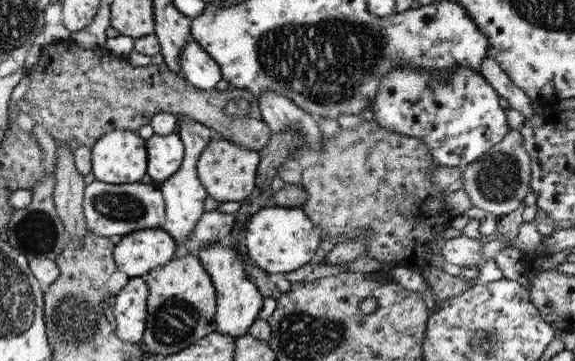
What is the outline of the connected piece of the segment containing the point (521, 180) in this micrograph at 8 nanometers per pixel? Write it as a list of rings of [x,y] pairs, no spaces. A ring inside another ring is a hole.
[[[512,129],[482,158],[462,167],[461,190],[470,197],[473,207],[484,209],[498,219],[518,209],[522,199],[531,191],[531,158],[523,144],[521,131]]]

